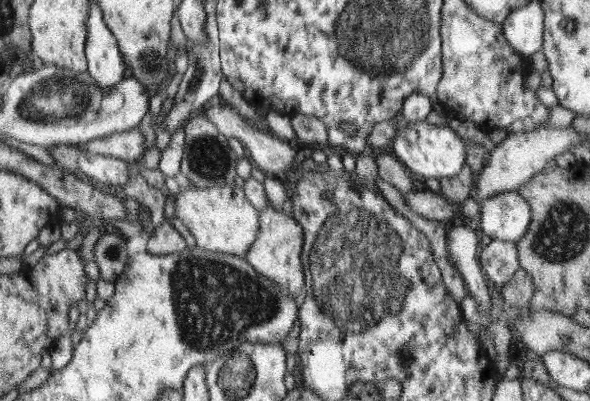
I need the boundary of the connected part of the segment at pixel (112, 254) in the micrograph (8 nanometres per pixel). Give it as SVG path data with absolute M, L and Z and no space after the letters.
M101 233L95 244L95 262L99 266L99 278L115 282L129 258L126 237L121 233Z

